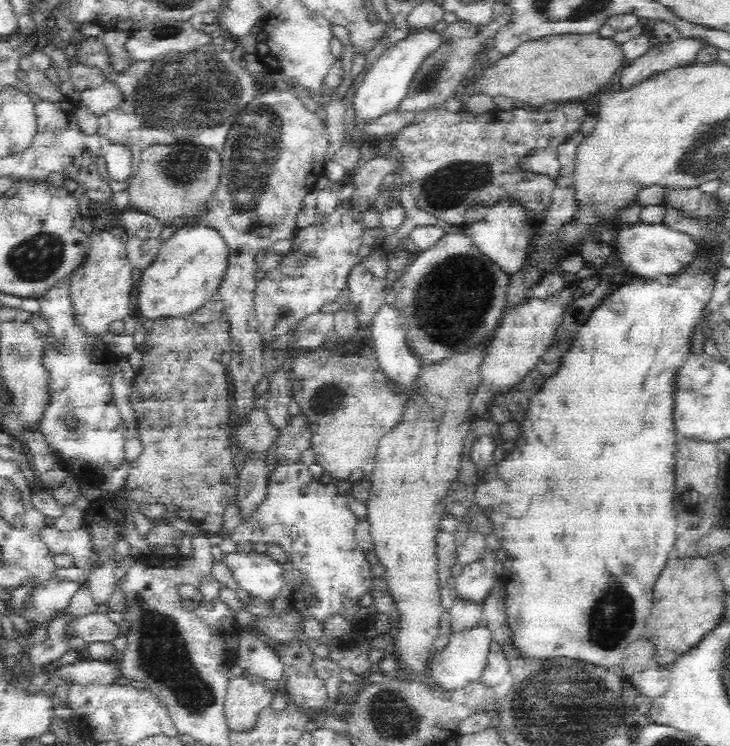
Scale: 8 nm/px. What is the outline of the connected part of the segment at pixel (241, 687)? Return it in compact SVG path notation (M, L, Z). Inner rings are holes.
M244 675L230 679L224 702L229 730L250 730L259 713L271 706L274 693L261 682L253 682Z

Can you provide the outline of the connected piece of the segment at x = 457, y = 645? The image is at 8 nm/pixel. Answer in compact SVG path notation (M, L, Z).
M481 622L478 627L452 633L448 638L448 644L440 652L434 652L430 658L426 676L438 689L450 693L480 681L488 662L488 650L493 642L493 636L486 628L486 624Z

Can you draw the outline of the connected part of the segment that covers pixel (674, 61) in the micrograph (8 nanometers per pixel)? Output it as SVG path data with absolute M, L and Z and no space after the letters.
M678 37L664 46L650 50L633 60L626 68L620 72L618 88L620 90L630 90L632 86L650 80L658 72L668 72L670 68L688 66L695 62L698 52L711 44L700 37L682 38Z

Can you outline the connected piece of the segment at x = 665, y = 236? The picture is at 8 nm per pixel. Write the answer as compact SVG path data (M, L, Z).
M634 224L633 227L615 231L615 242L612 244L616 258L623 263L626 274L638 274L648 280L660 277L673 277L682 273L682 270L694 266L701 258L700 246L694 239L681 231L671 230L660 225Z

